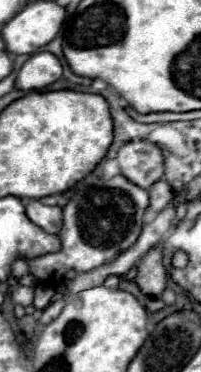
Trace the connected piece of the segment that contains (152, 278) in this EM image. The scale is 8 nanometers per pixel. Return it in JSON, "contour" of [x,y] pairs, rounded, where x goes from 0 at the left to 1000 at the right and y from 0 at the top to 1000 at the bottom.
{"contour":[[[746,667],[687,704],[677,763],[726,796],[796,796],[826,774],[826,720],[806,710],[806,667]]]}

